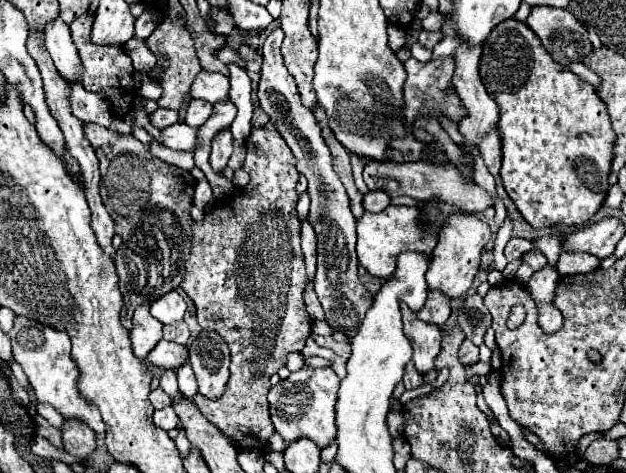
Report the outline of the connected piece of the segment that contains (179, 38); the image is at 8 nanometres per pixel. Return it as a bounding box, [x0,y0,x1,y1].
[146,17,202,109]

